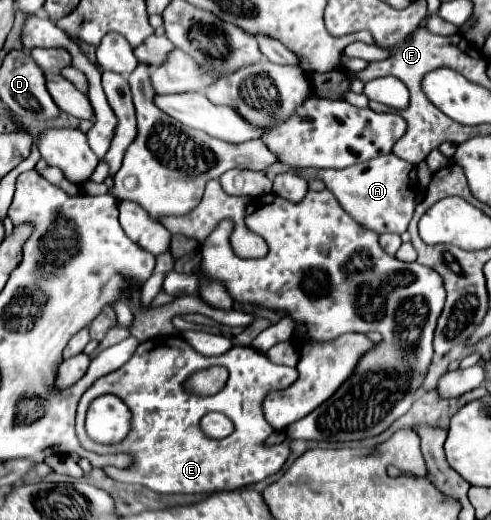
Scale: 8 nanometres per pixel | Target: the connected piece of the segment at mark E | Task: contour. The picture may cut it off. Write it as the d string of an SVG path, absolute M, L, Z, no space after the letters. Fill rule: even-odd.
M179 336L153 338L139 344L137 352L123 368L95 380L91 388L83 394L83 398L79 400L77 420L75 420L77 438L85 450L97 454L119 454L119 452L133 454L131 466L105 468L105 472L113 470L107 476L111 476L117 482L143 484L145 488L158 494L213 493L215 490L233 490L233 488L251 486L281 470L281 466L289 456L289 440L271 448L263 446L263 440L273 432L273 428L263 418L261 402L271 390L291 386L295 378L297 378L295 368L277 366L265 354L253 348L235 346L221 356L207 358L201 356L197 350L193 350ZM215 364L221 364L229 370L229 380L225 388L213 396L203 396L203 398L189 396L181 386L183 380L189 374ZM107 392L123 398L129 410L133 412L129 436L113 446L105 446L89 440L83 428L89 402ZM207 412L225 414L235 426L233 434L223 440L207 438L199 428L199 420Z

